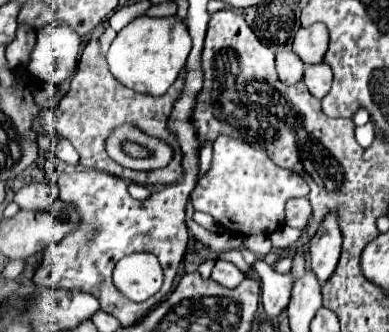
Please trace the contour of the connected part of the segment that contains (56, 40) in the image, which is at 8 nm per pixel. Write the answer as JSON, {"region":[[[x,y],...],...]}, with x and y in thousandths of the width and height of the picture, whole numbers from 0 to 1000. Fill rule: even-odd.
{"region":[[[165,66],[98,90],[93,133],[77,163],[72,217],[108,247],[154,259],[195,217],[206,163],[206,108]]]}

